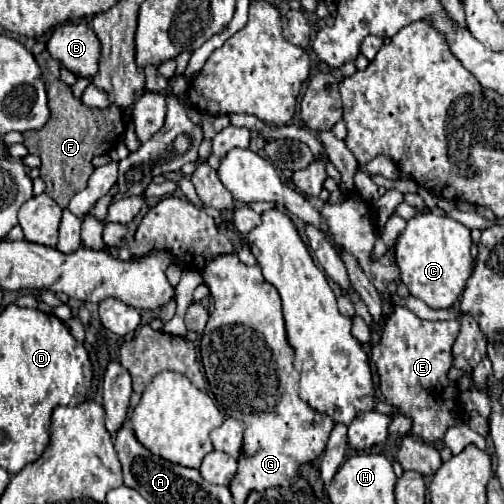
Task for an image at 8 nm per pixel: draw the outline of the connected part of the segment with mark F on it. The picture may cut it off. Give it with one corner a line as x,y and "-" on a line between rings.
46,50
40,56
36,56
36,62
42,70
44,86
48,92
50,120
44,128
40,128
36,132
26,132
24,144
30,154
40,156
40,160
42,160
40,178
52,188
50,196
56,200
56,204
66,208
68,202
86,188
86,182
94,170
92,158
100,156
116,146
120,134
124,132
124,120
122,120
122,114
118,110
114,110
112,106
104,108
104,110
90,108
92,116
88,116
88,106
84,106
80,98
74,98
68,84
58,80
60,64

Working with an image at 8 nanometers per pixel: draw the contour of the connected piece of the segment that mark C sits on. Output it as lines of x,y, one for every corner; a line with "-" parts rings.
420,214
410,218
406,230
396,242
396,262
402,272
402,282
414,298
426,302
432,310
450,308
462,294
464,284
472,274
474,260
470,248
470,228
456,220
436,214

